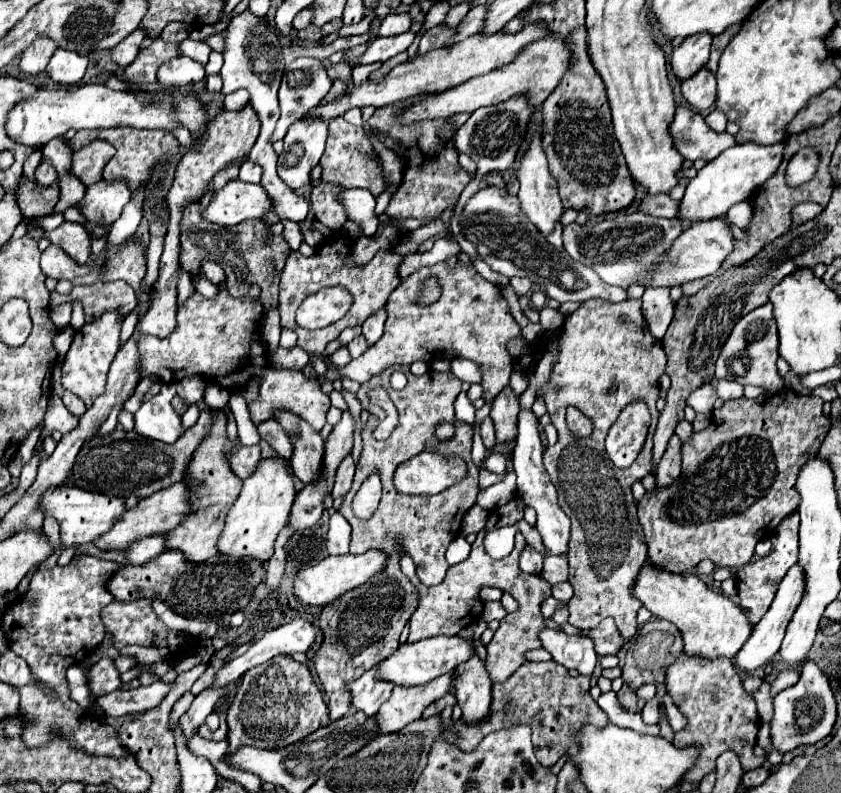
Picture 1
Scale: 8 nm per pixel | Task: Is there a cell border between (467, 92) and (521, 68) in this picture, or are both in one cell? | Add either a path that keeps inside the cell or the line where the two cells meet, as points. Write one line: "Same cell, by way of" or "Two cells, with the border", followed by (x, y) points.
Same cell, by way of (496, 89)

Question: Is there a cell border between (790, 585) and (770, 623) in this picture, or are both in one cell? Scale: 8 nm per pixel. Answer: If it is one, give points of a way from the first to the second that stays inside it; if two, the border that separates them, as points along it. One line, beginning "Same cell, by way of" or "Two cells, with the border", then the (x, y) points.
Same cell, by way of (783, 604)

